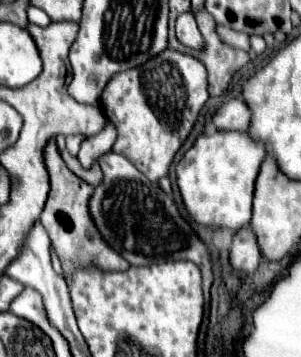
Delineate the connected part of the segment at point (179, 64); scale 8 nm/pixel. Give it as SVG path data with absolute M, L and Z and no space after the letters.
M170 47L146 65L114 75L102 97L102 111L118 129L118 141L112 151L124 155L138 171L156 183L168 175L174 155L184 145L208 99L204 65Z

